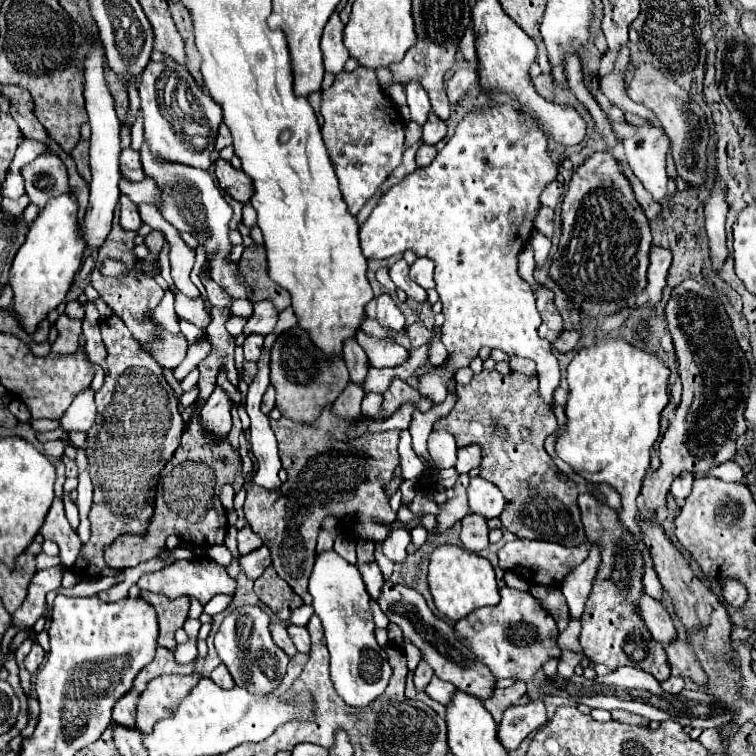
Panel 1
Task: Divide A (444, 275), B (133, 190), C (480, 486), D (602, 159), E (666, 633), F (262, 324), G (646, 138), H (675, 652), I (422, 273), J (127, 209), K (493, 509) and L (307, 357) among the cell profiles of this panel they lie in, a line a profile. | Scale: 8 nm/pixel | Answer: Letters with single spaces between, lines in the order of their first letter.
A
B
C K
D
E
F
G
H
I
J
L

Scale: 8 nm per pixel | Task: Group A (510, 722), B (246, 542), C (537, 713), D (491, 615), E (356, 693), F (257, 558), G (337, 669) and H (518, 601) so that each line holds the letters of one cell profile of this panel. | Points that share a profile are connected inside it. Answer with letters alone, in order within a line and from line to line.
A C
B
D H
E G
F

